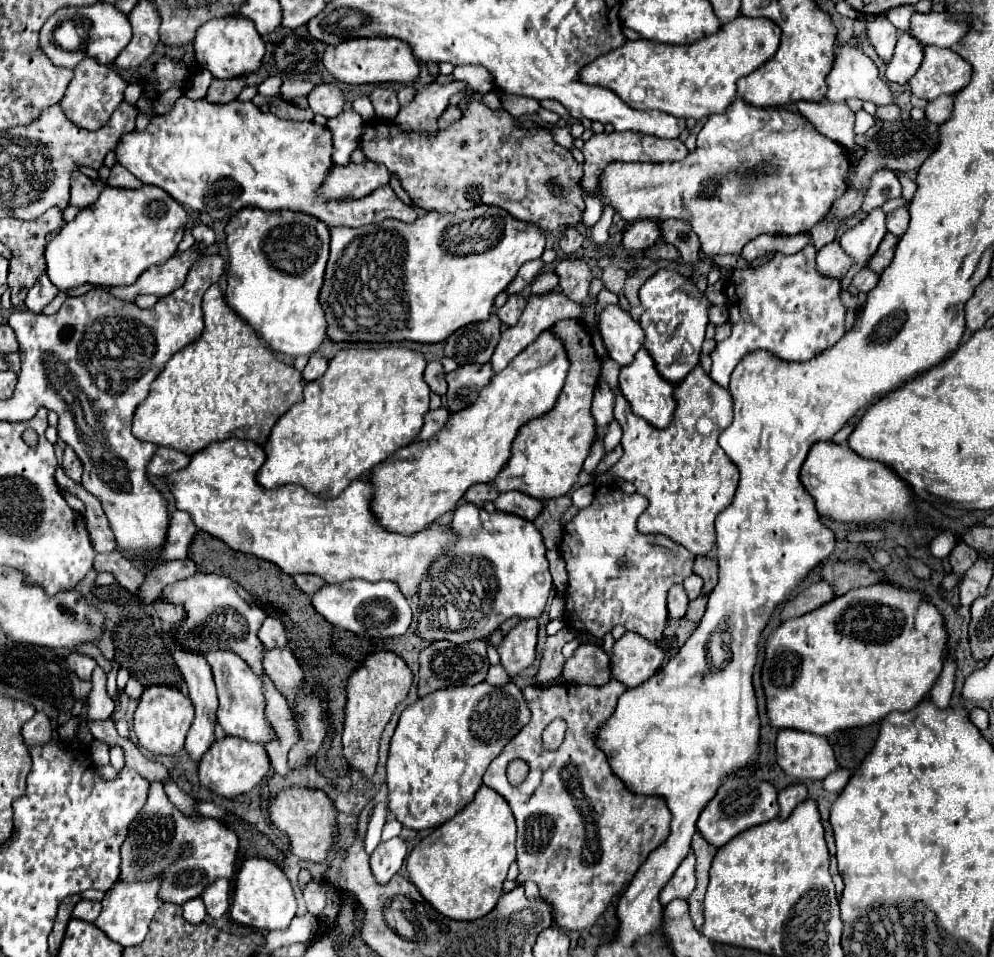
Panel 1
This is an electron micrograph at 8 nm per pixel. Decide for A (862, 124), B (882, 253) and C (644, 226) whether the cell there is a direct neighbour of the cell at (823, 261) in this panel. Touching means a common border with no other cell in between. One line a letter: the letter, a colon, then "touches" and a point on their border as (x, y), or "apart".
A: apart
B: apart
C: apart

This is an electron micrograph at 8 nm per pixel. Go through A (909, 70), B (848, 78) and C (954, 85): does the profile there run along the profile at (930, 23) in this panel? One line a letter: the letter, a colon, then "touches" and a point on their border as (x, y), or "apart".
A: touches (915, 39)
B: apart
C: touches (937, 45)

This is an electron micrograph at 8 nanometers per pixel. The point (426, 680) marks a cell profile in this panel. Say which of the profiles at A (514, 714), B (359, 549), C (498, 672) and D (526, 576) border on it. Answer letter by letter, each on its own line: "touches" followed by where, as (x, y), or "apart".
A: touches (450, 687)
B: apart
C: touches (487, 672)
D: touches (457, 643)

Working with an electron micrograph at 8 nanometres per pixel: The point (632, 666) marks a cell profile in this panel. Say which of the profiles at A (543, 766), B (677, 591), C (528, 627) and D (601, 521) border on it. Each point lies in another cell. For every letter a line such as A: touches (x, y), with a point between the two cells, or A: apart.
A: touches (620, 682)
B: apart
C: apart
D: touches (641, 635)

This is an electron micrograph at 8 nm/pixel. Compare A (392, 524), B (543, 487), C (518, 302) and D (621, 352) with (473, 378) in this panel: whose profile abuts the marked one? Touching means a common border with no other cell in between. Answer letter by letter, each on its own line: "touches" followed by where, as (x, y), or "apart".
A: touches (476, 397)
B: apart
C: apart
D: apart

